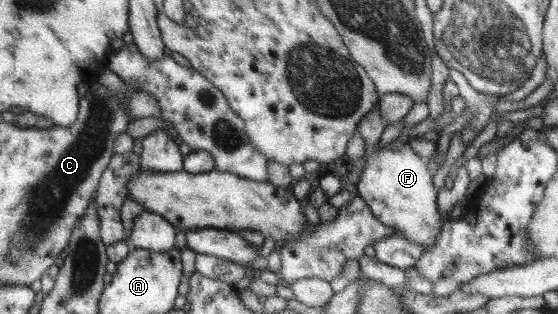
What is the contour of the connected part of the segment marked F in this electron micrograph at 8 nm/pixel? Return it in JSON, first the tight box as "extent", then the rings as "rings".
{"extent":[357,143,442,250],"rings":[[[390,143],[379,150],[366,148],[371,157],[362,168],[357,191],[371,208],[373,215],[386,226],[395,228],[398,233],[415,243],[425,246],[425,250],[435,245],[439,238],[442,218],[437,205],[437,189],[432,183],[432,172],[427,166],[427,157],[418,155],[407,143]]]}

